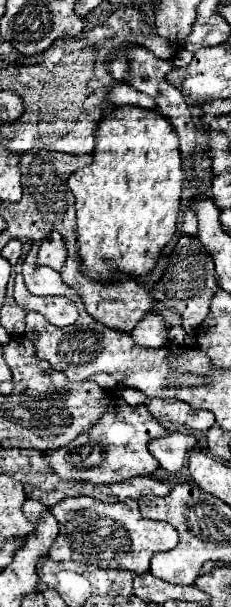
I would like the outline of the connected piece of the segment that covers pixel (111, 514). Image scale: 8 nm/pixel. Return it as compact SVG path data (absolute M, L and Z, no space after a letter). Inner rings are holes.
M77 496L67 498L49 510L59 522L59 536L49 548L51 560L79 560L143 574L149 570L153 554L167 552L179 542L177 530L171 524L141 518L137 502L131 498L117 504L107 504L89 496Z

